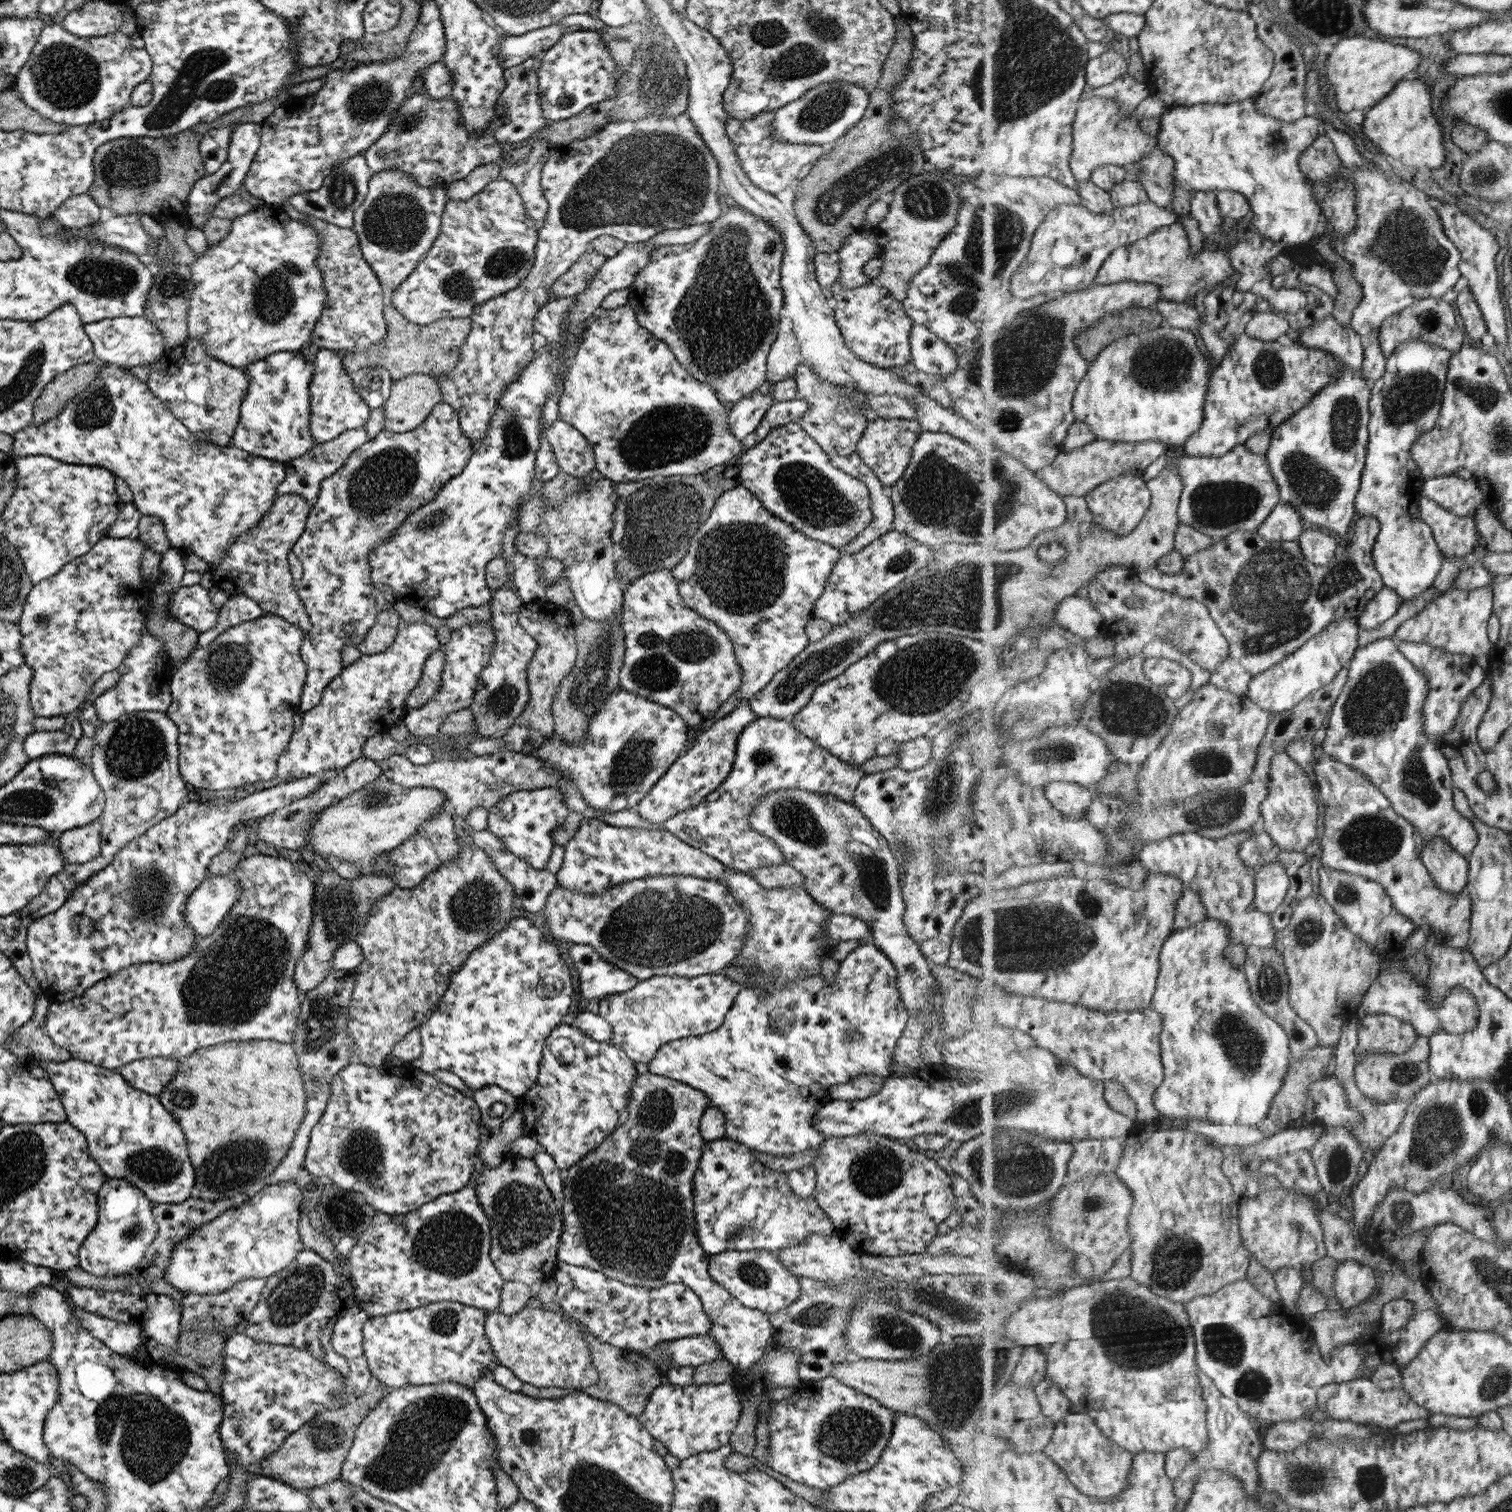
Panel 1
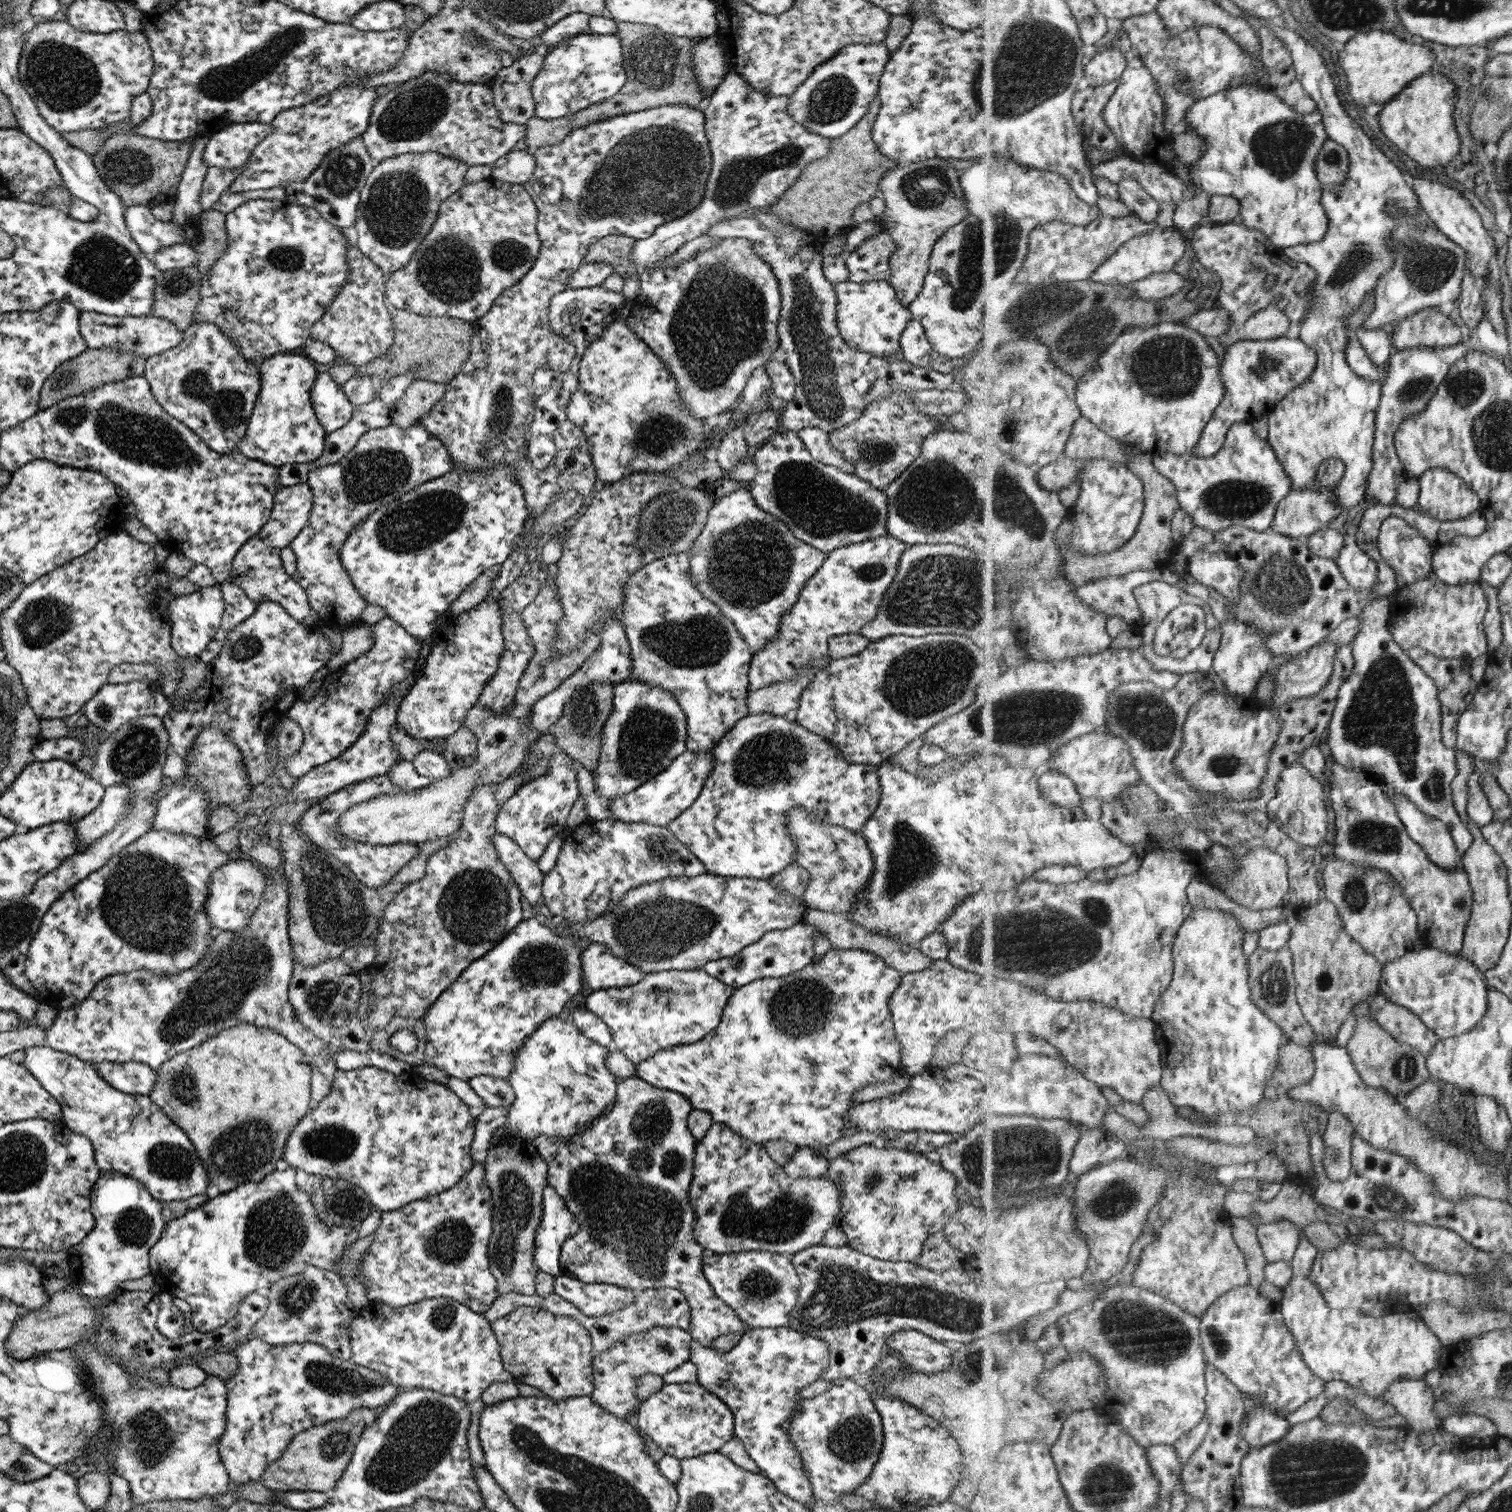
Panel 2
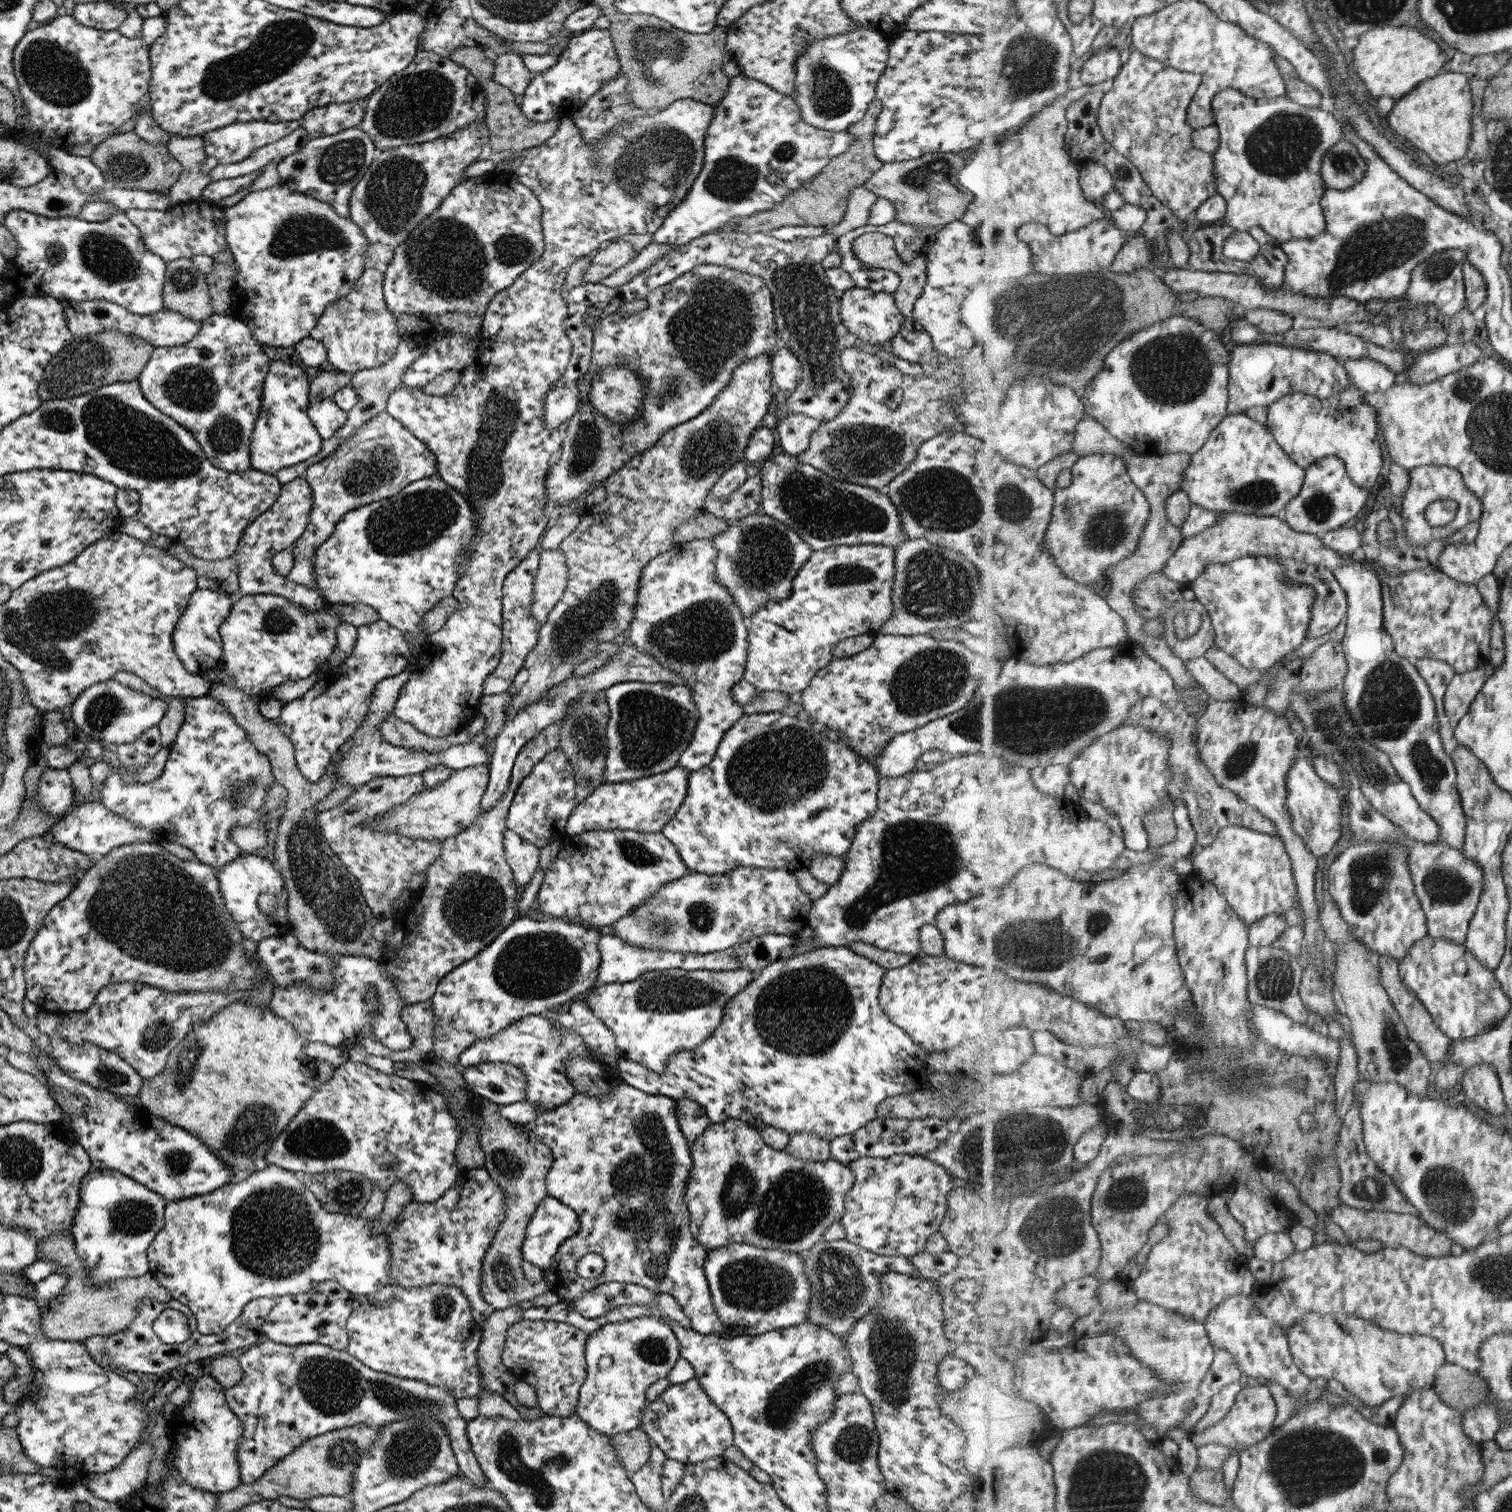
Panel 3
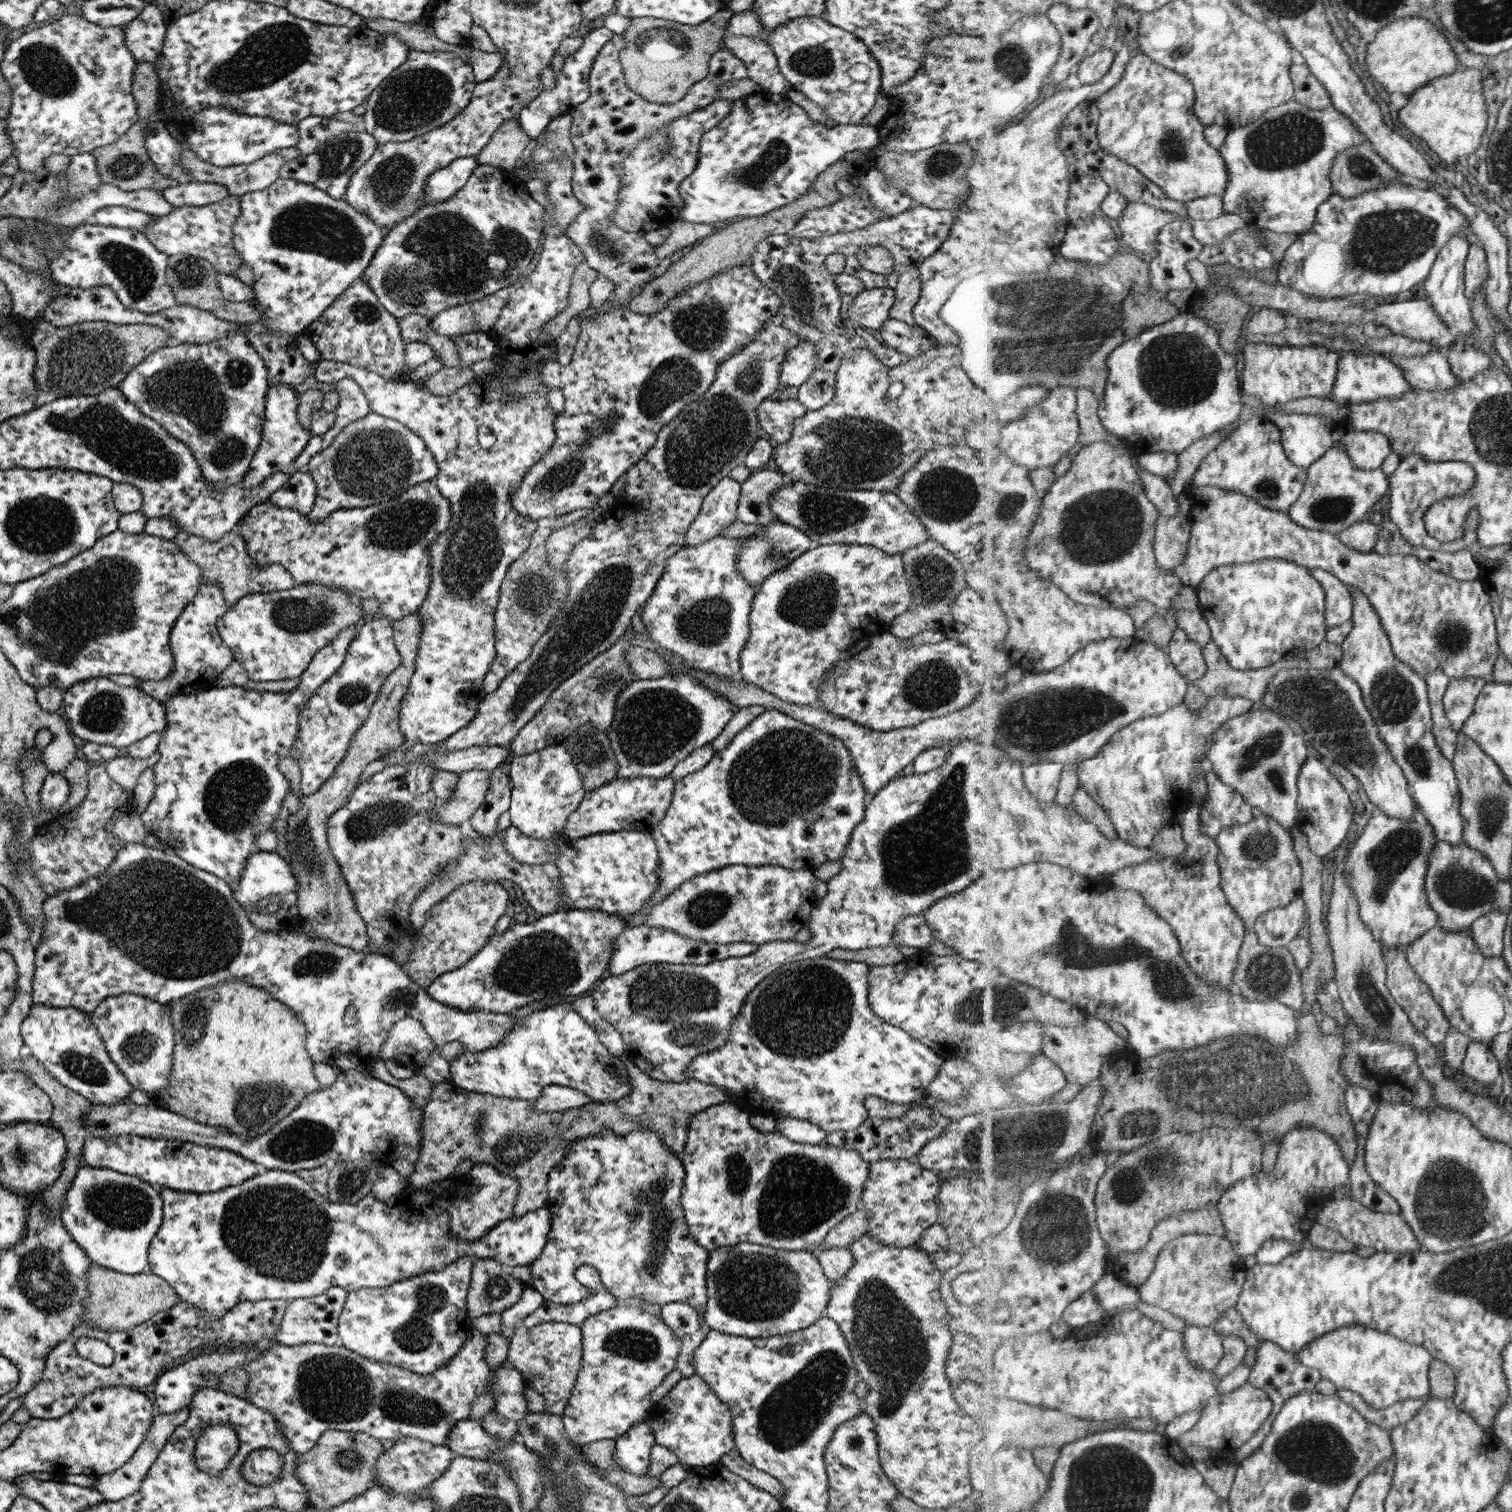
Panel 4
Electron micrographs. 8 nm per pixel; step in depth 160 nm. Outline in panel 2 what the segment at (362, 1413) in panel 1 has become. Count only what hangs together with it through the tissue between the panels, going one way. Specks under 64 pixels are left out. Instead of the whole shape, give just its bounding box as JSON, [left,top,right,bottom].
[260,1408,377,1492]

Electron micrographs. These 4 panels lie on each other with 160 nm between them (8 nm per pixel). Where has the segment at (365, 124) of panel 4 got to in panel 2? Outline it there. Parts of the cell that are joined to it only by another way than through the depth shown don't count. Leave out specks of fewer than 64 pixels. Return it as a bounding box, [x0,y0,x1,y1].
[360,71,525,166]

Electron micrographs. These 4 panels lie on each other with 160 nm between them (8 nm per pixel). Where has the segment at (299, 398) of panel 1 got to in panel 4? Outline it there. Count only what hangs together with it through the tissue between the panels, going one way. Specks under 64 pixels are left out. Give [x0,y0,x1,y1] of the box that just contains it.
[240,382,311,488]

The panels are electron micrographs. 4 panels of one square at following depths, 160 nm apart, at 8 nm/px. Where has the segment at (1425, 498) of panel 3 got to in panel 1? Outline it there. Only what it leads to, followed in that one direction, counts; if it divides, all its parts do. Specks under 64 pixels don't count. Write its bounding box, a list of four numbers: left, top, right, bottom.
[1422,474,1487,516]

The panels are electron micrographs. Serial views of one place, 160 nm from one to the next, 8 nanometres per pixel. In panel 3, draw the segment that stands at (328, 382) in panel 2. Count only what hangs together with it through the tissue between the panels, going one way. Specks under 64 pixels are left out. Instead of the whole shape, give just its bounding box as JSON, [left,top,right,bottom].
[306,397,346,439]

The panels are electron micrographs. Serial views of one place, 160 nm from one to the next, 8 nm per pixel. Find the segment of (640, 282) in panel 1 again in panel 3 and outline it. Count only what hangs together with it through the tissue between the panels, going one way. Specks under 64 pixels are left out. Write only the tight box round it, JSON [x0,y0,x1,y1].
[544,264,777,506]

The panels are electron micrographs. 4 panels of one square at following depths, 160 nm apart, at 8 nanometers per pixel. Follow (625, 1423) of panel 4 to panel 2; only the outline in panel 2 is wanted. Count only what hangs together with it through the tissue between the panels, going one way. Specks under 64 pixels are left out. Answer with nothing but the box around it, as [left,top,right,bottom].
[589,1326,692,1421]

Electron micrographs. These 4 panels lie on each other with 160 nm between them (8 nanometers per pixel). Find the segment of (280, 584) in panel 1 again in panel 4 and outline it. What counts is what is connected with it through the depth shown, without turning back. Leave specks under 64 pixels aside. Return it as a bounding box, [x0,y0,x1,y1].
[268,472,316,517]

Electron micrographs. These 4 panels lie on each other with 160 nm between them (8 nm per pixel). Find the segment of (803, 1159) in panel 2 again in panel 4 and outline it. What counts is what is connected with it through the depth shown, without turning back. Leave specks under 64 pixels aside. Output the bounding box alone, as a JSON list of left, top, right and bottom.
[773,1115,829,1144]

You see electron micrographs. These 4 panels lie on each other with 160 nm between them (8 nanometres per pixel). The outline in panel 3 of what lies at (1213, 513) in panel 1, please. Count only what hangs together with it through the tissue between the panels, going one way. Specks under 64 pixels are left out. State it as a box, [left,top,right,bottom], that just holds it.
[1182,414,1306,516]

